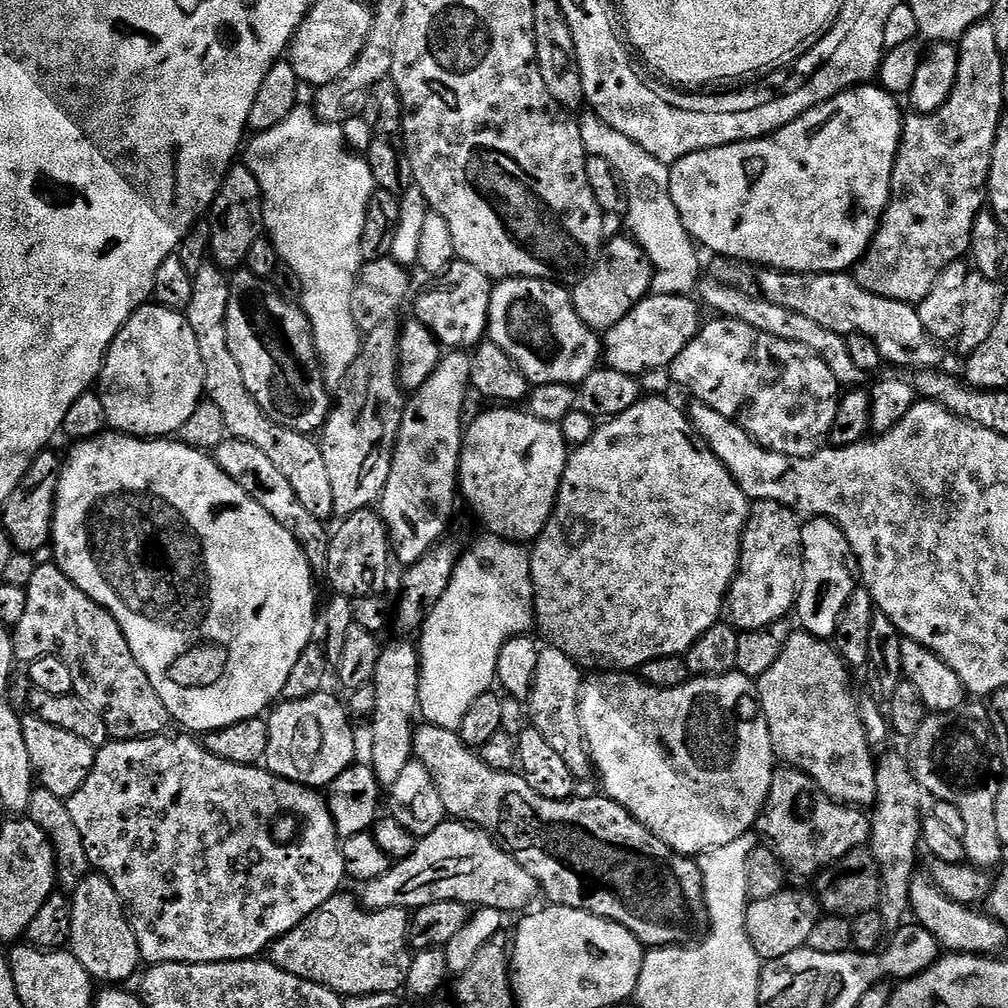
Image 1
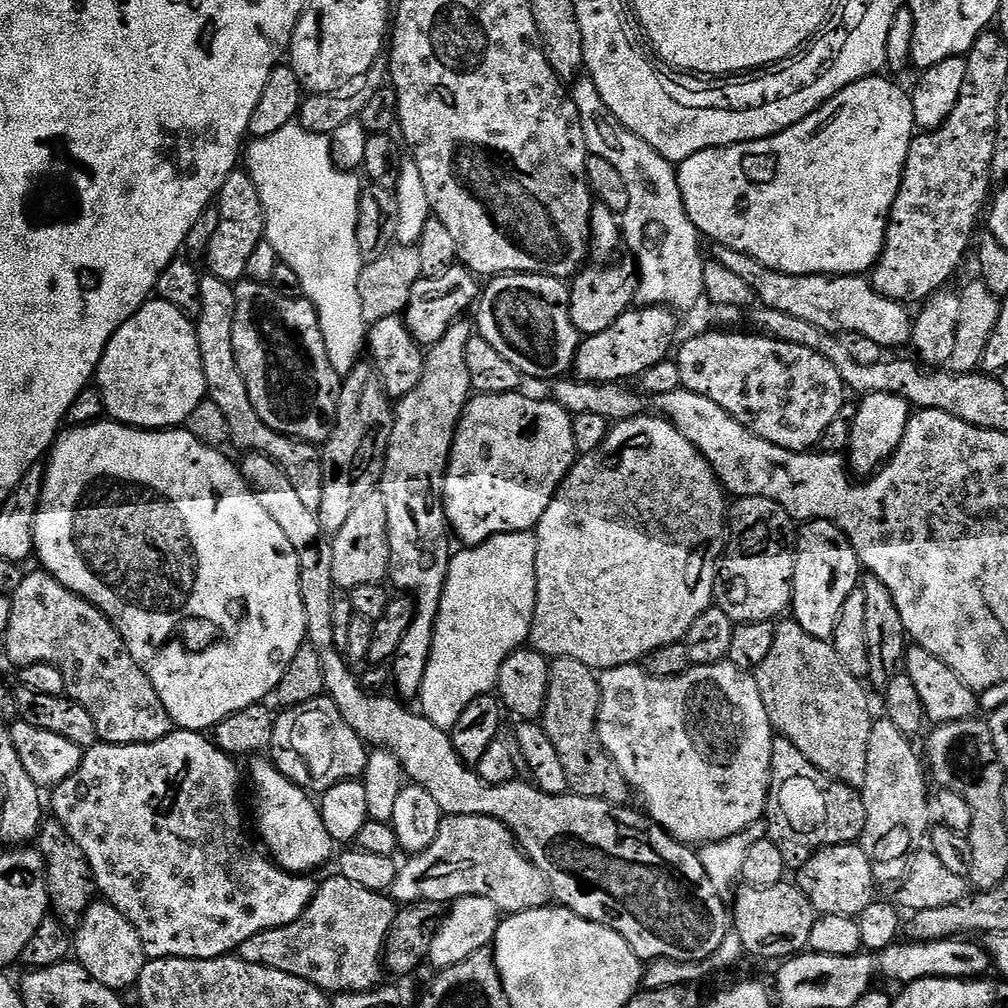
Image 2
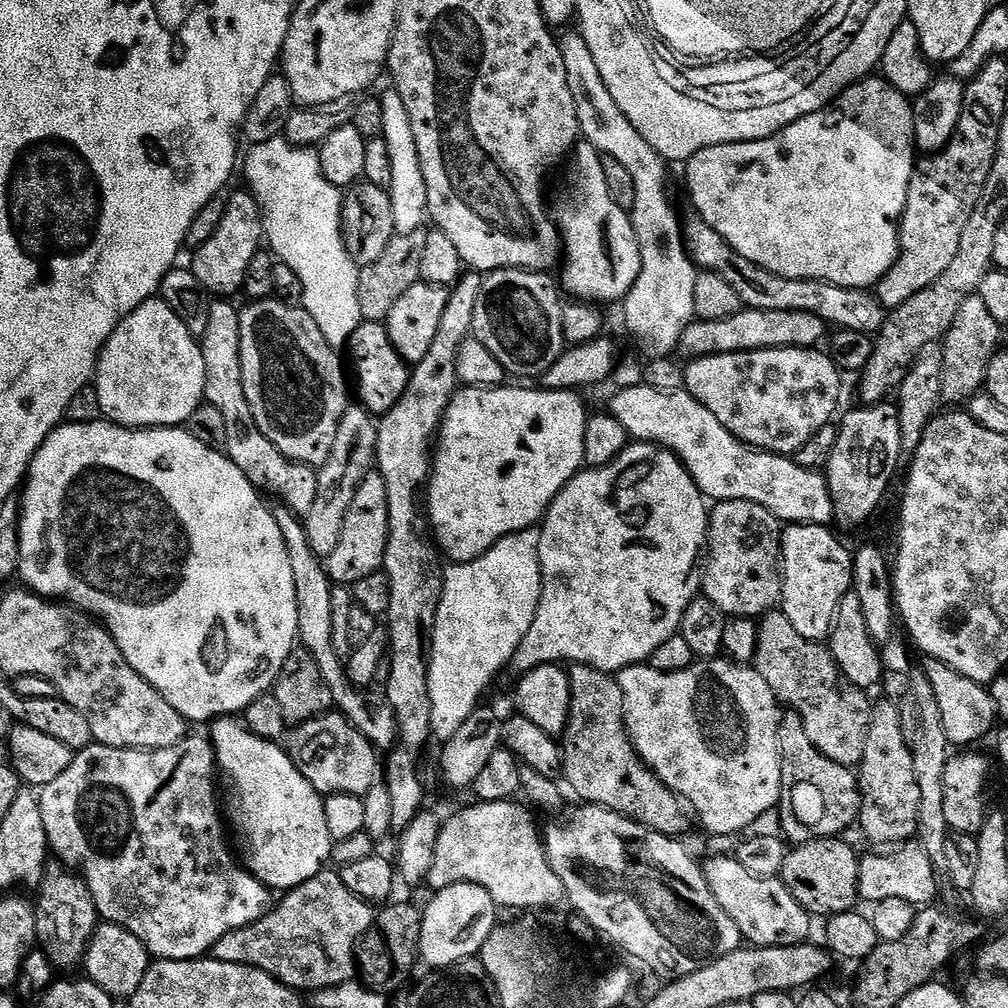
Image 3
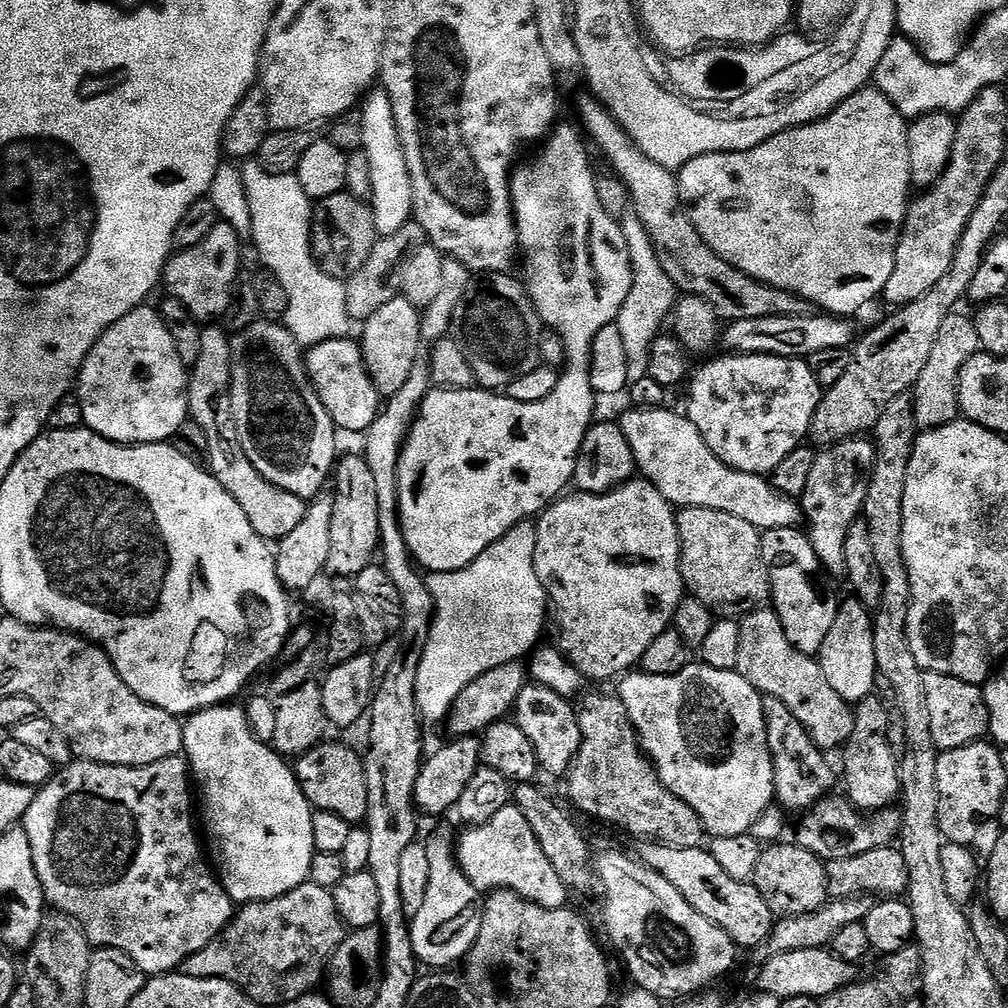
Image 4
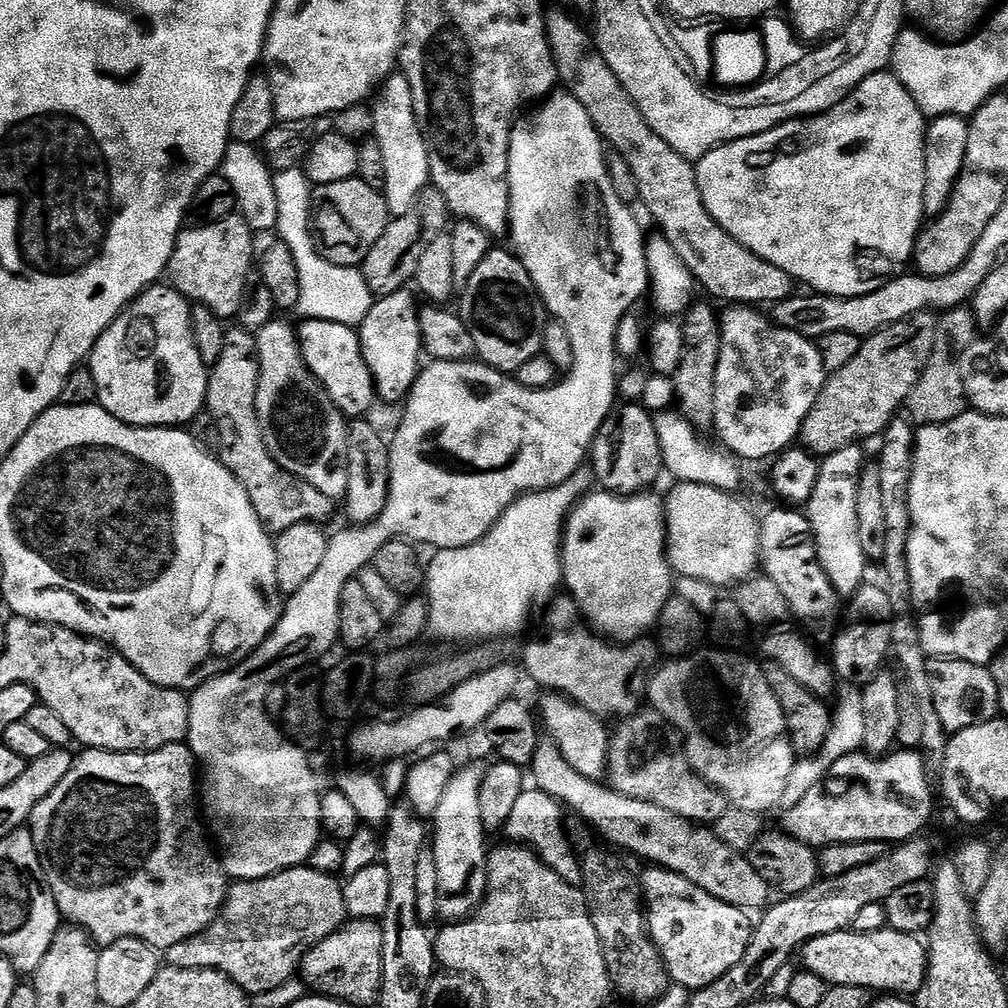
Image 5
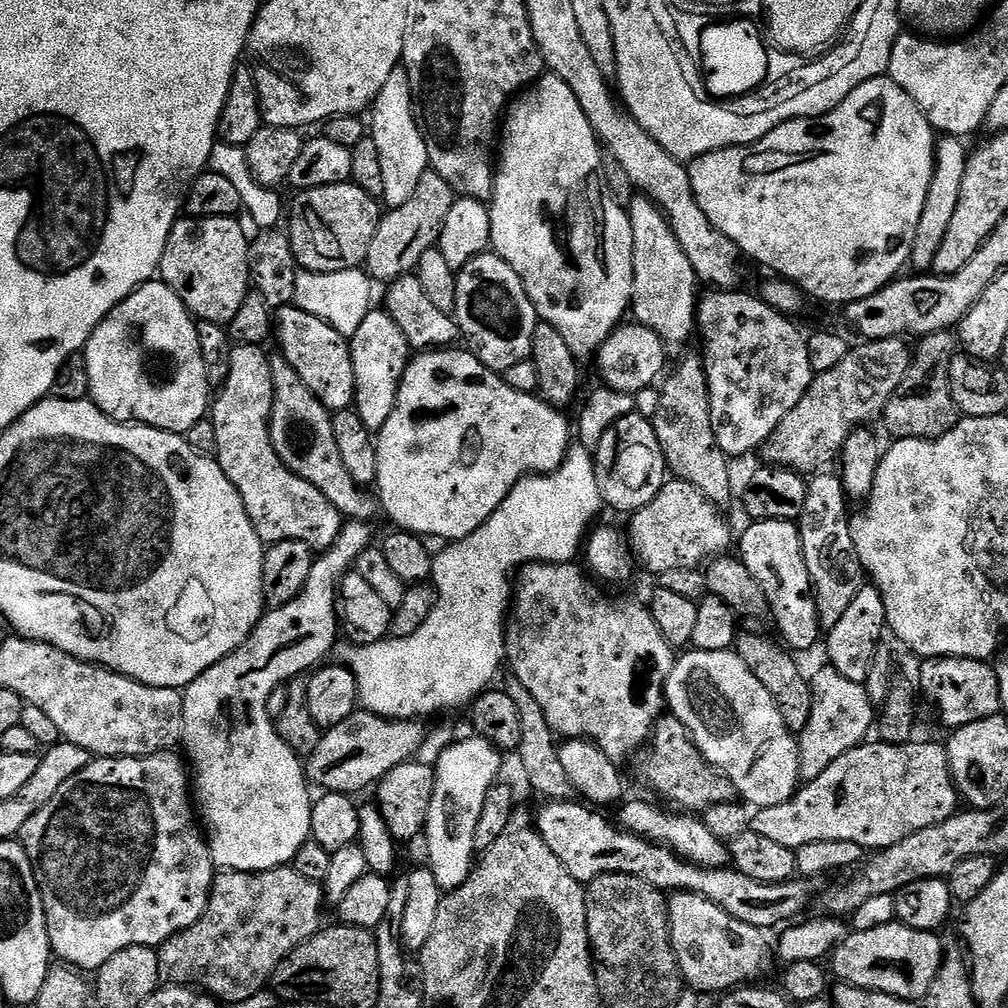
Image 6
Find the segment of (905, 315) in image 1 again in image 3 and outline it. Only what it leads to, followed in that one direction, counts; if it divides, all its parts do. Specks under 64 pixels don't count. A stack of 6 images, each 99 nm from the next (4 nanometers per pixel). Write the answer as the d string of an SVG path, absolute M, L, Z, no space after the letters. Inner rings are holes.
M695 210L683 213L682 231L684 250L693 264L699 271L718 274L718 278L722 278L732 287L741 305L757 308L763 312L790 310L791 312L814 314L823 320L825 325L832 327L833 324L833 329L865 334L879 332L880 327L884 324L886 309L871 291L862 288L834 286L825 280L782 278L782 274L774 274L762 266L750 262L750 258L742 258L742 254L735 252L730 246L730 242L726 242L726 238L722 238L722 234L718 234L718 230L711 228Z

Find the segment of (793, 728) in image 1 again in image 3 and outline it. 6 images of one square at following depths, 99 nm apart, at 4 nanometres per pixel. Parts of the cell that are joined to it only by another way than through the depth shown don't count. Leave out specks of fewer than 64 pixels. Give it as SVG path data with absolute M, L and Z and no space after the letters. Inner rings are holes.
M783 610L765 612L759 621L758 650L754 667L757 672L766 678L770 690L776 696L777 701L785 709L797 712L802 718L806 734L810 734L810 742L826 758L838 762L842 766L852 768L859 765L864 747L866 746L866 734L870 730L870 718L872 717L873 701L868 700L869 693L863 688L856 688L836 667L836 660L830 655L829 649L823 643L814 640L804 640L802 634L794 630L790 618L786 618Z

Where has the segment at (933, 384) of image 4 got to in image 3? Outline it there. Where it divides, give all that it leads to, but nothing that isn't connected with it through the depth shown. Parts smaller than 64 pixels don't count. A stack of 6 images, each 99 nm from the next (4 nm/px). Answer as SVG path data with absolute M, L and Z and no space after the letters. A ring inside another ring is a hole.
M979 294L966 298L966 302L962 302L962 310L958 310L958 318L954 318L950 330L944 335L942 341L944 349L942 390L945 401L966 402L985 387L988 367L1001 347L1000 332L1002 332L1002 325L992 317L990 309L986 307L986 302L982 302Z

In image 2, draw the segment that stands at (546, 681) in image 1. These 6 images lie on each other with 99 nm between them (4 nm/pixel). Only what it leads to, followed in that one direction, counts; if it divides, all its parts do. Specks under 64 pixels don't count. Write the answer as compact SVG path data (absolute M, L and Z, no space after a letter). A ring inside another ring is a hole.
M555 657L548 669L548 693L542 723L546 738L554 742L554 750L558 750L558 758L566 770L568 792L624 806L629 803L630 789L622 770L618 770L596 733L599 709L600 681L593 668L574 658Z

